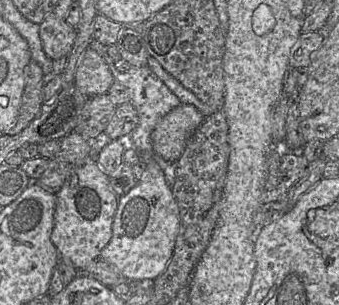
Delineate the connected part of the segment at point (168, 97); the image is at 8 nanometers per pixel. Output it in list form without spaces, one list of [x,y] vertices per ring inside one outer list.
[[[92,39],[88,48],[96,51],[104,59],[111,71],[111,74],[113,75],[114,82],[119,82],[128,88],[131,98],[130,103],[134,106],[138,113],[138,125],[131,132],[129,137],[125,138],[122,142],[125,149],[134,148],[141,155],[141,159],[153,158],[163,171],[168,185],[172,187],[175,182],[176,162],[168,162],[159,155],[155,154],[151,142],[151,133],[163,116],[181,104],[179,98],[171,90],[169,90],[169,88],[152,72],[148,66],[139,68],[131,67],[127,72],[119,72],[114,66],[115,61],[108,55],[108,46]]]

